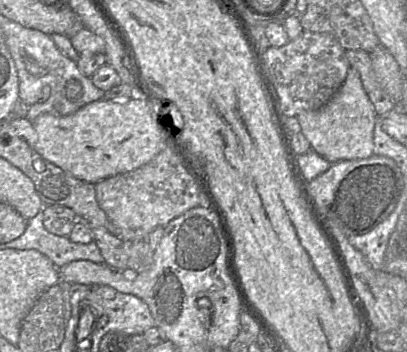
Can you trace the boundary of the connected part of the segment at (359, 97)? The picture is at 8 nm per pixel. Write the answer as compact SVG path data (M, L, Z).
M349 69L342 86L325 105L317 110L302 111L297 118L311 149L331 164L342 160L365 159L373 155L377 114L356 69Z

